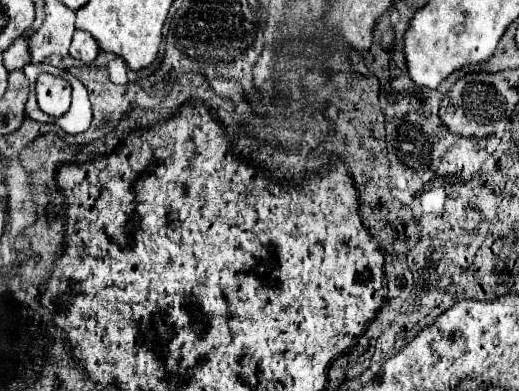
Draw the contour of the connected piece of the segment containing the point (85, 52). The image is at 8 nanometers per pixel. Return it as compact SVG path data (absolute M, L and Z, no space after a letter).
M77 29L69 47L69 55L81 63L91 63L97 53L99 53L99 45L91 37L91 33Z

